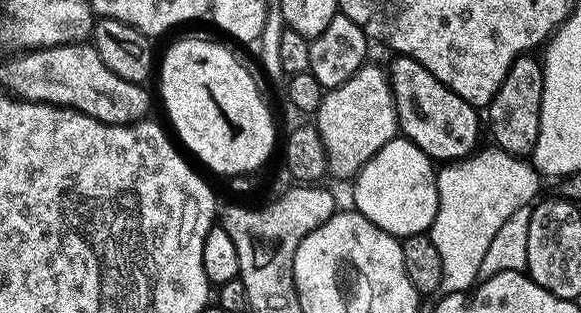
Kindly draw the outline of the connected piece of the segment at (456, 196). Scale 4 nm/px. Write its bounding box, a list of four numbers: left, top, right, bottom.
[429,150,539,292]

